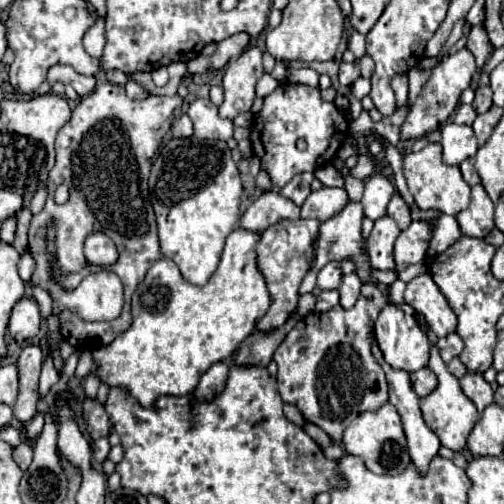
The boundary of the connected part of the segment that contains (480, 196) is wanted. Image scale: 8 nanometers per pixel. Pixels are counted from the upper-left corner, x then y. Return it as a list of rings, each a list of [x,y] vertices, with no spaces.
[[[476,184],[472,188],[472,200],[466,210],[462,210],[458,216],[458,226],[464,236],[470,238],[484,238],[494,228],[494,204],[488,198],[482,184]]]

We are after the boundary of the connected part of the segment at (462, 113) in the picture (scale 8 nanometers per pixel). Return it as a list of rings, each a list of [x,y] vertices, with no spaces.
[[[460,104],[456,108],[456,114],[454,114],[454,122],[456,124],[472,124],[476,118],[476,110],[470,106],[470,104]]]

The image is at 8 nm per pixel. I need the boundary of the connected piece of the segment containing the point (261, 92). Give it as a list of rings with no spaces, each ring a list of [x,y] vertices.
[[[264,74],[264,76],[260,78],[260,82],[258,82],[256,92],[258,92],[258,96],[260,96],[260,98],[264,98],[264,96],[272,94],[272,92],[276,90],[276,86],[278,86],[278,84],[280,84],[280,82],[278,82],[278,80],[274,80],[270,74]]]

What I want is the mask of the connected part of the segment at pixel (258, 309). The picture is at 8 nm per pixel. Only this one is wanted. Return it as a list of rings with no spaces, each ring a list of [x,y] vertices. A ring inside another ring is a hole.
[[[244,228],[234,230],[224,246],[222,260],[204,286],[188,284],[178,266],[168,260],[160,258],[146,274],[144,282],[136,288],[132,296],[132,326],[120,334],[112,344],[102,346],[92,352],[96,362],[96,374],[108,386],[126,388],[142,406],[152,406],[158,396],[172,394],[172,396],[186,396],[198,386],[200,376],[220,360],[230,358],[242,340],[254,332],[256,322],[268,312],[270,308],[270,292],[266,280],[256,264],[256,244],[260,240],[258,232],[250,232]]]

